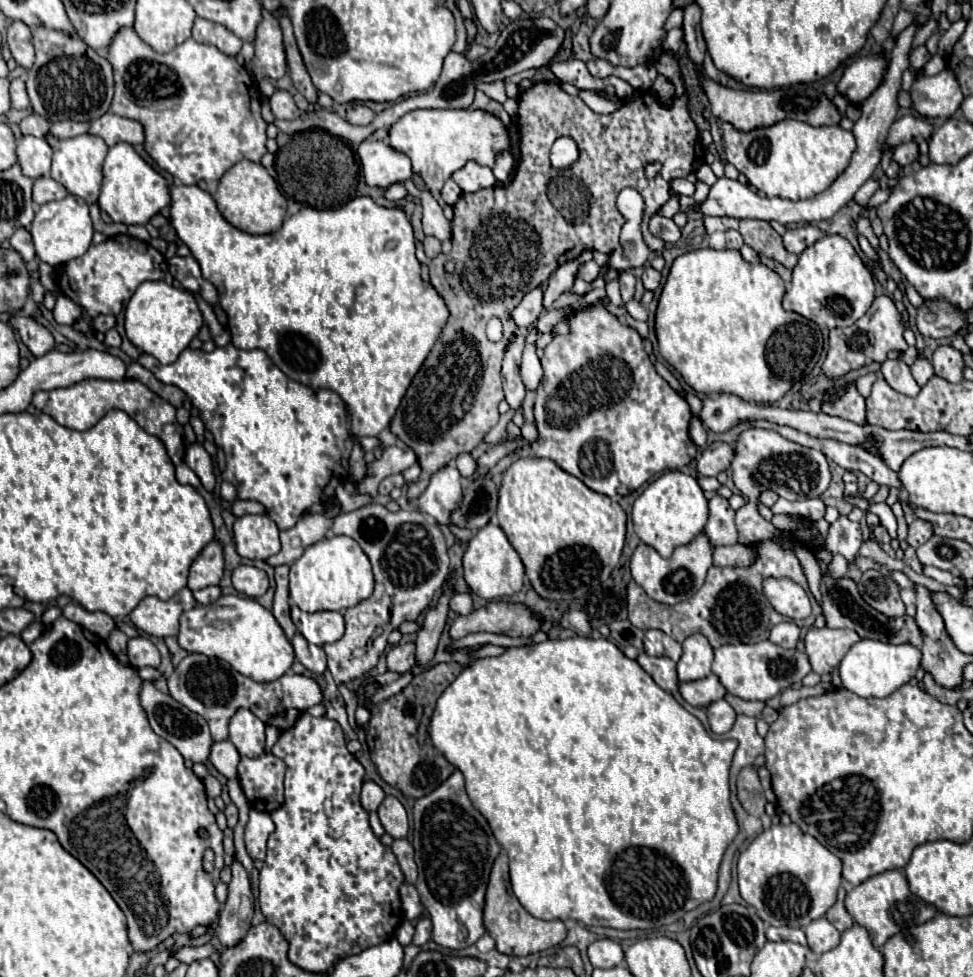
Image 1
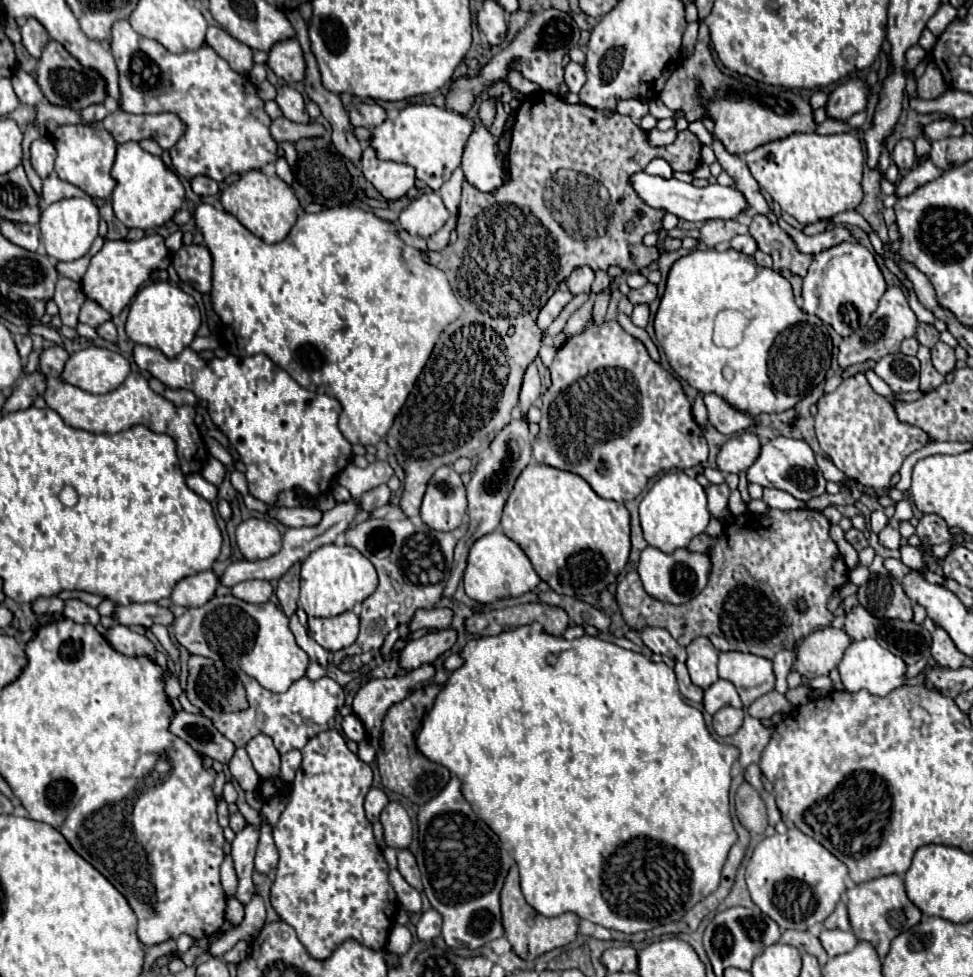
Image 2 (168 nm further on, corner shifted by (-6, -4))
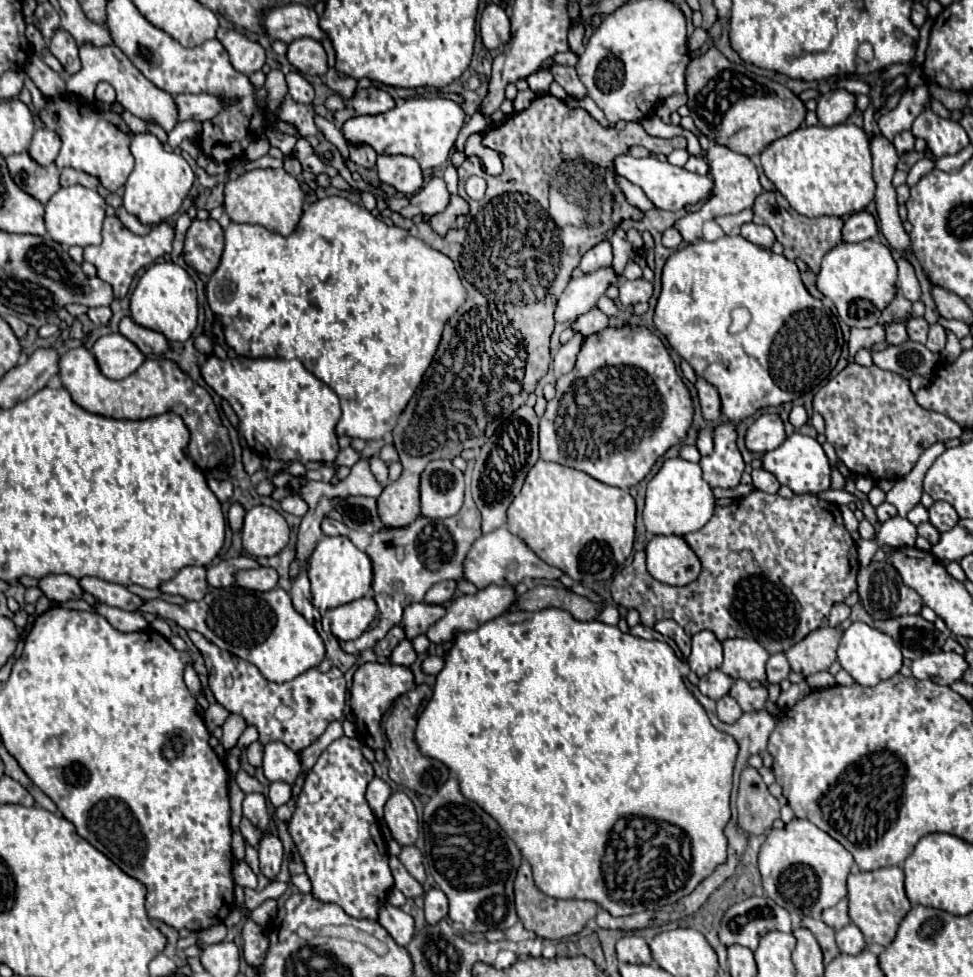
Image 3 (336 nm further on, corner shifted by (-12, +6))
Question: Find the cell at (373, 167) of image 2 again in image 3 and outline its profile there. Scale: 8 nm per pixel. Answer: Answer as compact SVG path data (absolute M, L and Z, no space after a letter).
M378 156L378 176L406 196L416 194L424 182L418 162L410 156Z

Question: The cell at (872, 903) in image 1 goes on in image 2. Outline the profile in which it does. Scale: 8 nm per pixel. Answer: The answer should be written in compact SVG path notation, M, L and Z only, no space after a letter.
M898 874L880 876L874 880L856 884L854 888L846 892L846 896L848 896L848 916L850 916L852 932L856 934L858 940L868 940L876 948L880 958L888 954L892 938L910 930L922 920L922 912L918 908L914 908L916 912L910 914L914 904L908 900L906 890L904 890L904 880Z

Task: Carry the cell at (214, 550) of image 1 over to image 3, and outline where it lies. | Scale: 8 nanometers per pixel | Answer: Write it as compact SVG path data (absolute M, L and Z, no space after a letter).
M202 566L182 568L172 580L162 582L158 588L164 594L180 594L188 600L202 600L208 592L206 570Z

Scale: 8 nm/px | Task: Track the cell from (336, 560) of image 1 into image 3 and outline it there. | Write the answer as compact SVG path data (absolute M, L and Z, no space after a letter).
M322 536L322 540L316 544L310 556L308 576L312 582L312 598L314 598L312 602L318 610L324 612L328 608L336 608L366 596L372 584L372 566L370 566L370 558L362 550L358 550L350 542L350 538Z

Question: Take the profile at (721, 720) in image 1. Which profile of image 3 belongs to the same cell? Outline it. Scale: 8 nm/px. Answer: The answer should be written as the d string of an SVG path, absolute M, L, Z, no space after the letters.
M724 696L718 700L718 718L722 722L736 722L742 716L742 710L738 706L738 702L732 696Z

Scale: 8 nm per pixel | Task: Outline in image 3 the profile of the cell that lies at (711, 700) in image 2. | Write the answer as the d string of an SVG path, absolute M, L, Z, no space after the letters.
M736 680L736 684L730 690L730 696L742 706L744 712L756 712L756 710L764 710L768 692L766 688L750 688L748 682Z

